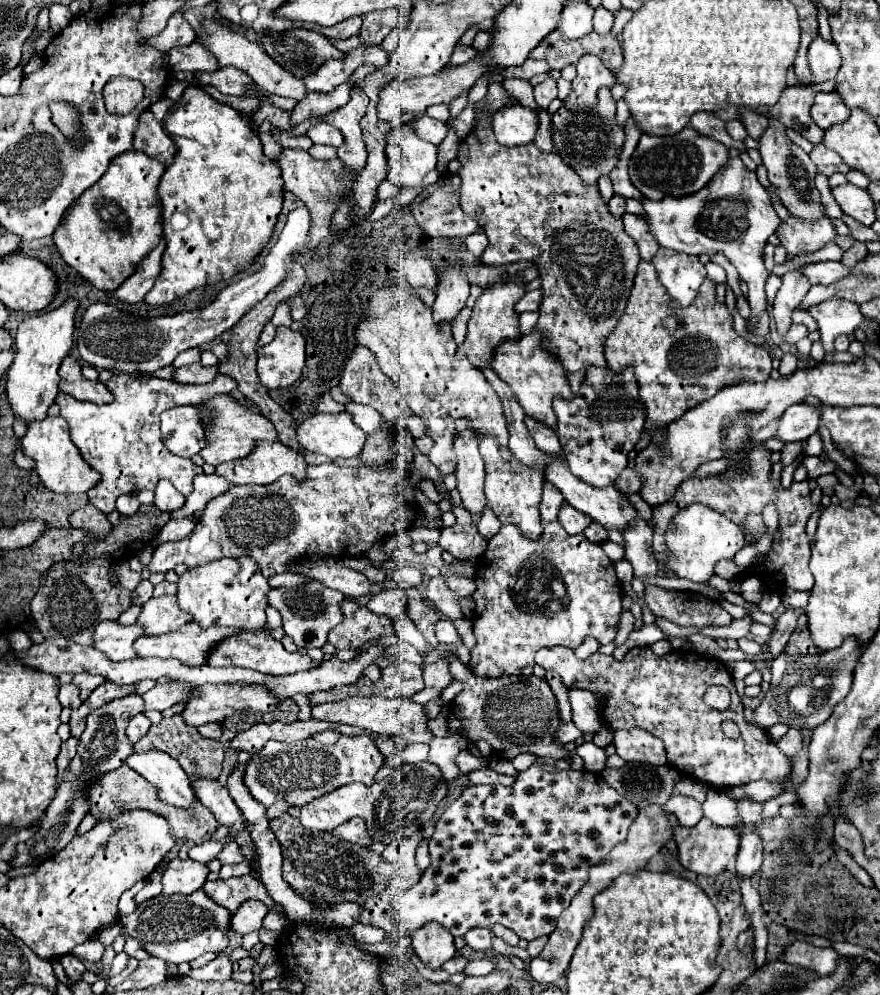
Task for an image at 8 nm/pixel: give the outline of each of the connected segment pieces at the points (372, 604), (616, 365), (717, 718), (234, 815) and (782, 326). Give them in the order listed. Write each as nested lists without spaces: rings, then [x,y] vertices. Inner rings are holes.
[[[400,587],[386,589],[378,595],[372,595],[366,607],[370,611],[374,611],[376,615],[386,615],[386,617],[394,619],[396,615],[406,611],[406,591]]]
[[[640,261],[634,287],[630,293],[630,299],[626,303],[624,315],[620,317],[618,325],[612,329],[612,333],[604,341],[604,355],[608,361],[608,367],[616,373],[622,371],[626,365],[634,365],[634,375],[640,385],[640,395],[646,405],[646,429],[652,433],[652,441],[662,441],[662,429],[670,423],[680,419],[688,409],[696,407],[696,403],[702,403],[718,389],[726,385],[736,385],[738,379],[744,381],[766,381],[772,371],[772,357],[768,349],[756,347],[734,333],[732,329],[732,315],[726,309],[726,305],[716,303],[714,297],[714,283],[706,279],[700,287],[700,297],[692,307],[686,309],[672,309],[670,299],[662,285],[658,283],[656,269],[648,261]]]
[[[552,647],[552,651],[544,651],[544,653],[536,653],[536,663],[542,665],[546,671],[556,671],[562,681],[566,683],[566,687],[578,687],[578,689],[588,689],[588,691],[600,691],[606,695],[606,705],[602,709],[604,719],[608,721],[608,725],[612,729],[632,729],[632,727],[640,727],[646,729],[648,733],[652,733],[654,737],[664,741],[666,753],[668,753],[668,765],[676,767],[678,771],[692,775],[696,779],[700,779],[702,783],[708,785],[744,785],[756,779],[764,779],[770,783],[784,783],[790,773],[792,773],[792,761],[780,753],[780,749],[776,747],[776,743],[766,735],[766,731],[758,729],[756,725],[746,723],[742,711],[742,703],[738,699],[732,675],[714,659],[698,655],[694,651],[690,651],[690,655],[682,653],[682,651],[672,651],[664,657],[656,657],[650,647],[634,647],[626,653],[626,657],[622,661],[616,661],[614,657],[606,657],[600,655],[596,657],[598,661],[586,659],[578,659],[574,657],[572,649],[566,647]],[[712,685],[724,685],[730,693],[732,693],[732,703],[726,711],[716,711],[711,707],[706,707],[706,703],[702,701],[702,695],[708,687]],[[722,721],[734,721],[740,727],[740,739],[728,739],[722,733],[720,723]]]
[[[194,779],[194,791],[196,797],[202,805],[206,805],[214,817],[230,829],[230,835],[240,847],[252,849],[252,865],[250,865],[250,875],[258,877],[258,853],[254,853],[254,845],[250,845],[250,827],[246,819],[242,817],[240,809],[234,805],[230,793],[226,787],[222,787],[218,781],[208,781],[208,779]]]
[[[794,269],[782,277],[782,287],[776,295],[774,301],[774,321],[776,321],[776,331],[784,339],[790,325],[792,325],[792,311],[798,307],[798,303],[804,299],[804,295],[810,291],[810,281],[806,281],[806,275],[802,275],[800,269]]]

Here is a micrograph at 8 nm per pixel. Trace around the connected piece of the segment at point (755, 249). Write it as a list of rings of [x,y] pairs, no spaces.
[[[730,157],[710,179],[706,189],[700,189],[690,197],[664,197],[662,201],[642,199],[642,207],[648,231],[654,235],[658,245],[688,255],[722,253],[738,269],[740,279],[748,283],[746,299],[752,309],[748,323],[754,331],[758,327],[758,319],[766,313],[764,285],[770,271],[764,265],[764,245],[782,223],[756,173],[750,171],[740,157]]]

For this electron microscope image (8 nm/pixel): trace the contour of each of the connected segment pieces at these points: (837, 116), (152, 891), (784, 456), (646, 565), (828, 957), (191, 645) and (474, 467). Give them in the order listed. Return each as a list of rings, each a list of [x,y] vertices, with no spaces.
[[[822,91],[816,95],[816,101],[814,101],[810,113],[818,127],[828,129],[834,123],[846,121],[850,115],[850,109],[848,109],[848,105],[844,105],[842,97],[838,97],[836,91],[830,91],[830,93]]]
[[[164,863],[162,867],[158,867],[154,873],[150,873],[150,875],[146,877],[144,887],[142,887],[142,889],[136,893],[136,897],[134,897],[136,905],[138,905],[140,901],[148,901],[150,897],[156,897],[156,895],[160,895],[160,893],[162,893],[162,883],[160,883],[160,877],[162,877],[164,867],[166,867],[166,863]]]
[[[804,441],[802,445],[800,445],[800,443],[788,443],[788,445],[784,445],[784,449],[780,451],[780,463],[782,463],[782,465],[790,465],[790,463],[802,453],[802,446],[804,449],[806,445],[806,441]]]
[[[636,513],[636,519],[620,531],[624,537],[624,559],[630,561],[634,567],[634,577],[644,581],[646,577],[658,575],[658,563],[656,567],[648,561],[648,553],[652,553],[652,525],[648,519],[644,519],[640,513]]]
[[[796,941],[792,945],[788,945],[784,949],[784,959],[790,965],[802,967],[802,969],[810,969],[814,973],[818,973],[820,977],[832,975],[838,967],[840,959],[850,961],[848,957],[836,953],[834,949],[826,949],[826,947],[814,947],[810,943],[804,941]]]
[[[186,623],[180,629],[156,637],[138,637],[134,641],[134,649],[138,657],[162,657],[162,659],[178,659],[184,665],[202,665],[206,663],[208,651],[222,637],[238,633],[238,629],[226,627],[208,627],[202,629],[196,623]]]
[[[460,417],[456,421],[456,443],[454,451],[458,457],[456,463],[456,479],[458,479],[458,493],[462,497],[462,507],[468,509],[470,513],[480,513],[486,507],[486,497],[484,497],[484,461],[478,453],[478,433],[470,427],[470,419]]]

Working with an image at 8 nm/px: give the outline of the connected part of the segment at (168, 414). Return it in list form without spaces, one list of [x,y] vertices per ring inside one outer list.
[[[182,405],[162,413],[162,441],[180,455],[192,457],[204,447],[204,429],[198,419],[198,407]]]

